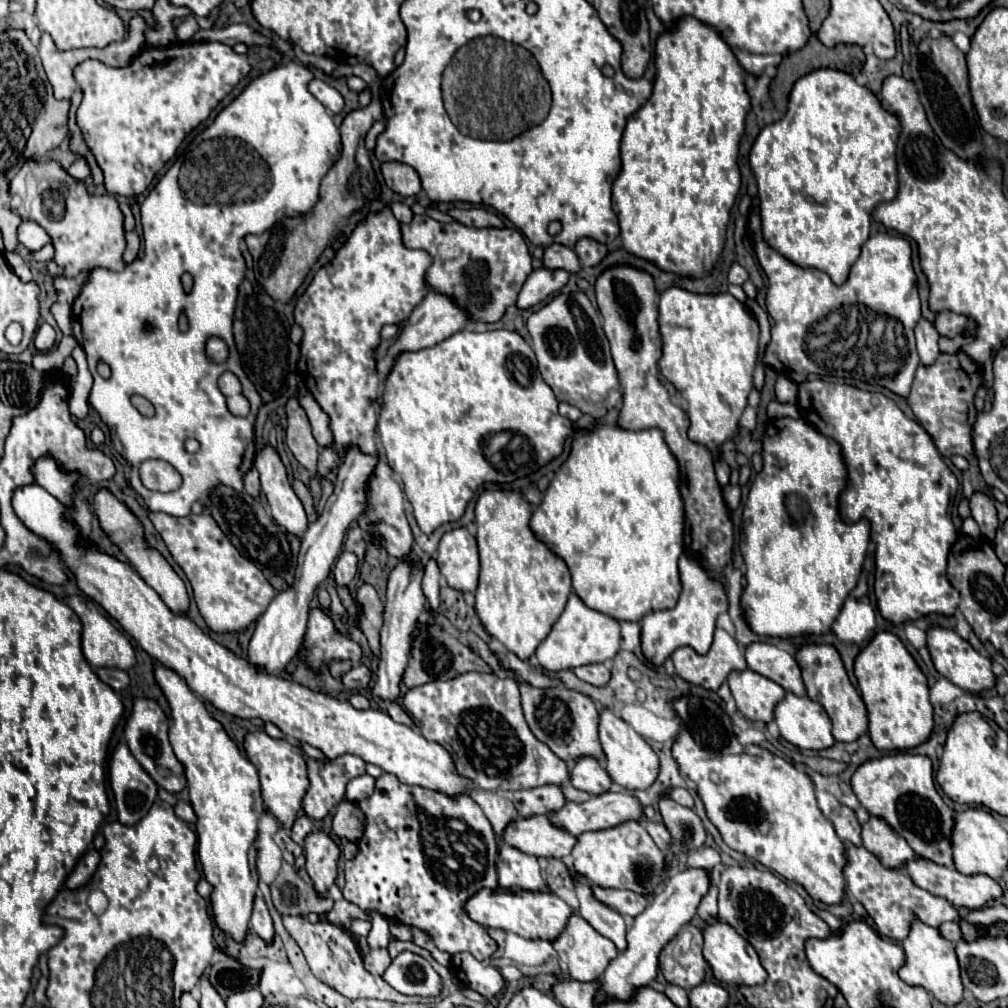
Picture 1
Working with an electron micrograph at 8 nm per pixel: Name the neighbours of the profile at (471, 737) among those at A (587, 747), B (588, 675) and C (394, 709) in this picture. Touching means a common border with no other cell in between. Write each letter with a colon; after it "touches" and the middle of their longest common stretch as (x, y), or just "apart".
A: touches (534, 734)
B: apart
C: touches (410, 716)

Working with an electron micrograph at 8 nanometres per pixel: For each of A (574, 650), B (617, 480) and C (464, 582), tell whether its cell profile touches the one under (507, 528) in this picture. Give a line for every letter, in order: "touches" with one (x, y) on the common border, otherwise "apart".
A: touches (554, 623)
B: touches (550, 549)
C: touches (479, 563)

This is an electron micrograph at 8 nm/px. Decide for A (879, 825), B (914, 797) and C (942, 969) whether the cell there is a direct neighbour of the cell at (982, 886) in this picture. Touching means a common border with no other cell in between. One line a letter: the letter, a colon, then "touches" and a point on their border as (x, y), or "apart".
A: touches (908, 861)
B: touches (935, 862)
C: apart

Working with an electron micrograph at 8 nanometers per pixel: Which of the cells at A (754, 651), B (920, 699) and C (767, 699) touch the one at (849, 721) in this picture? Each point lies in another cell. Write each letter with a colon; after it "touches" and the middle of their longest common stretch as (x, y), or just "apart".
A: touches (801, 674)
B: touches (866, 709)
C: apart

